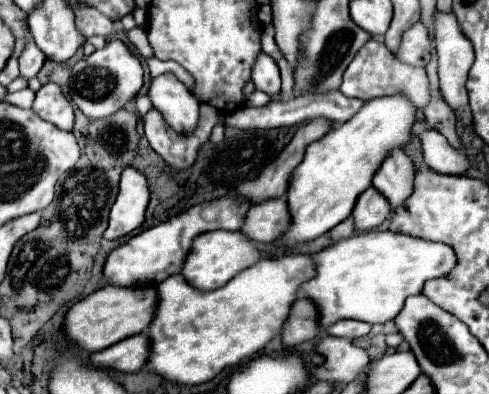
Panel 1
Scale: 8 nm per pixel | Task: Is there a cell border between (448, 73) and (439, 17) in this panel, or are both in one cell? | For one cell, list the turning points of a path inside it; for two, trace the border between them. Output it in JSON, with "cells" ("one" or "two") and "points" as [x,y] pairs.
{"cells":"one","points":[[449,44]]}

